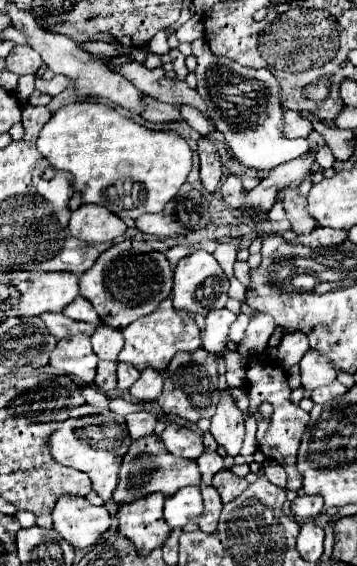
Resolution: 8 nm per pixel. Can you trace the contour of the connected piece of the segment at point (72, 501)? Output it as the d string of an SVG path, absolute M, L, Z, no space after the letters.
M61 496L53 508L53 526L75 548L91 546L111 526L105 506L93 506L85 496Z

